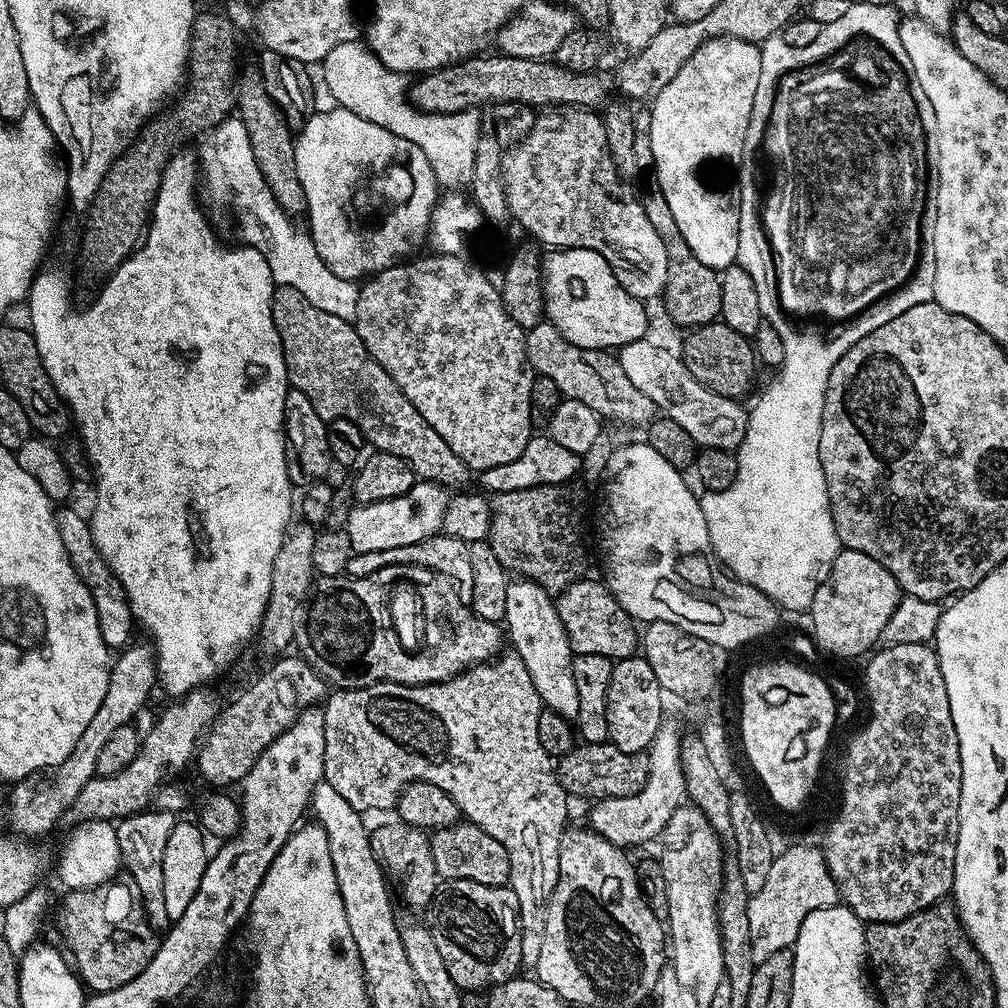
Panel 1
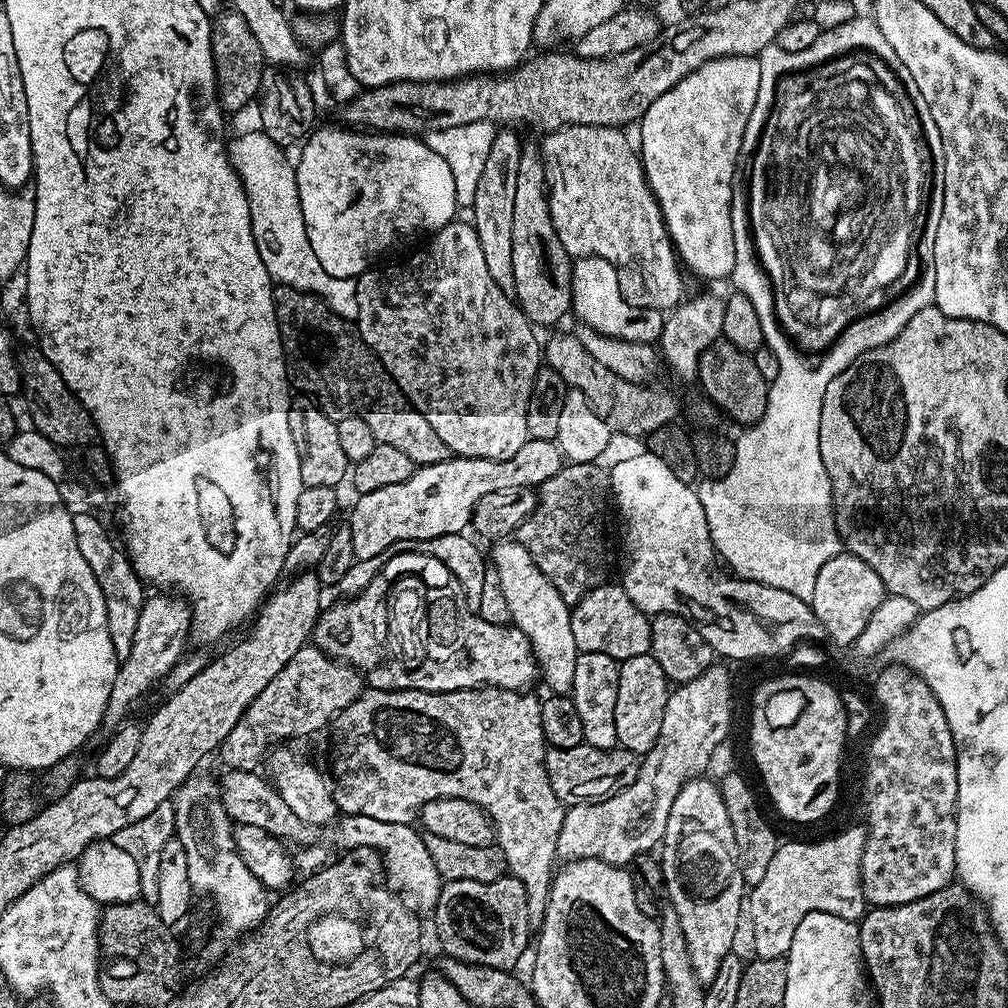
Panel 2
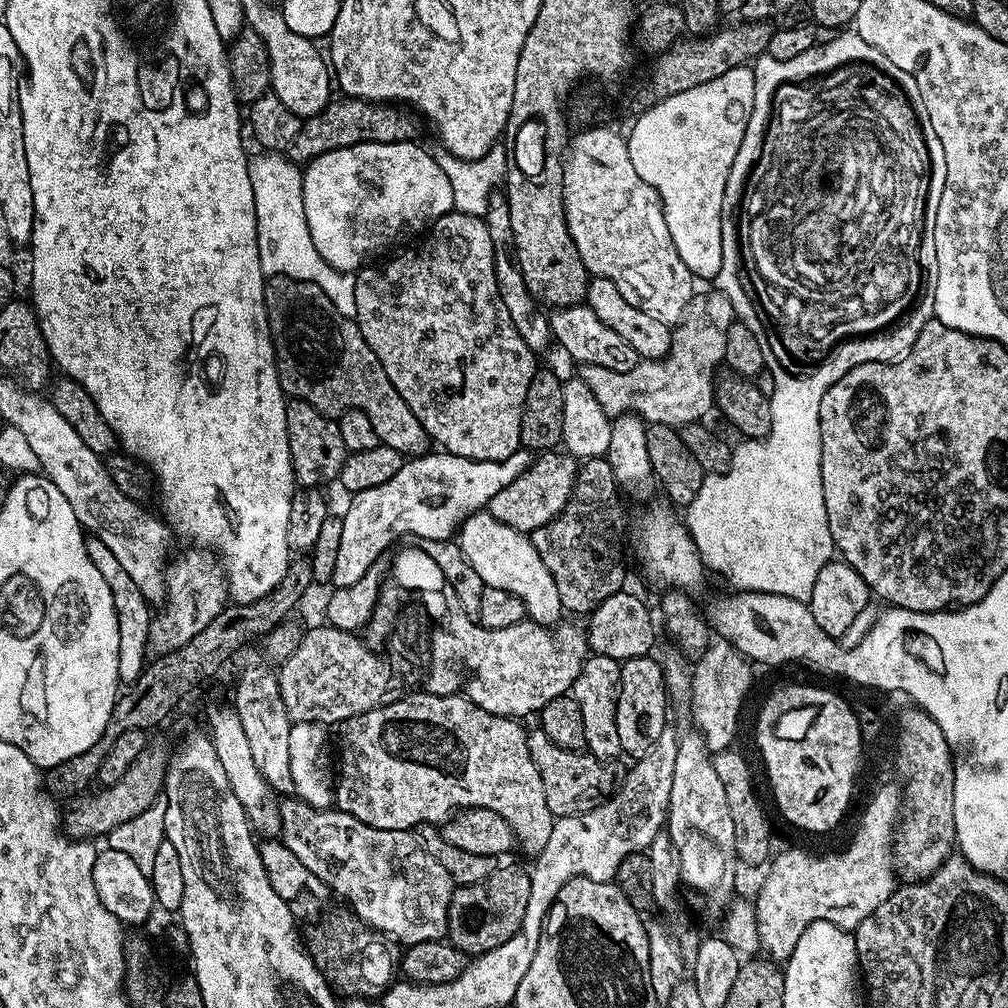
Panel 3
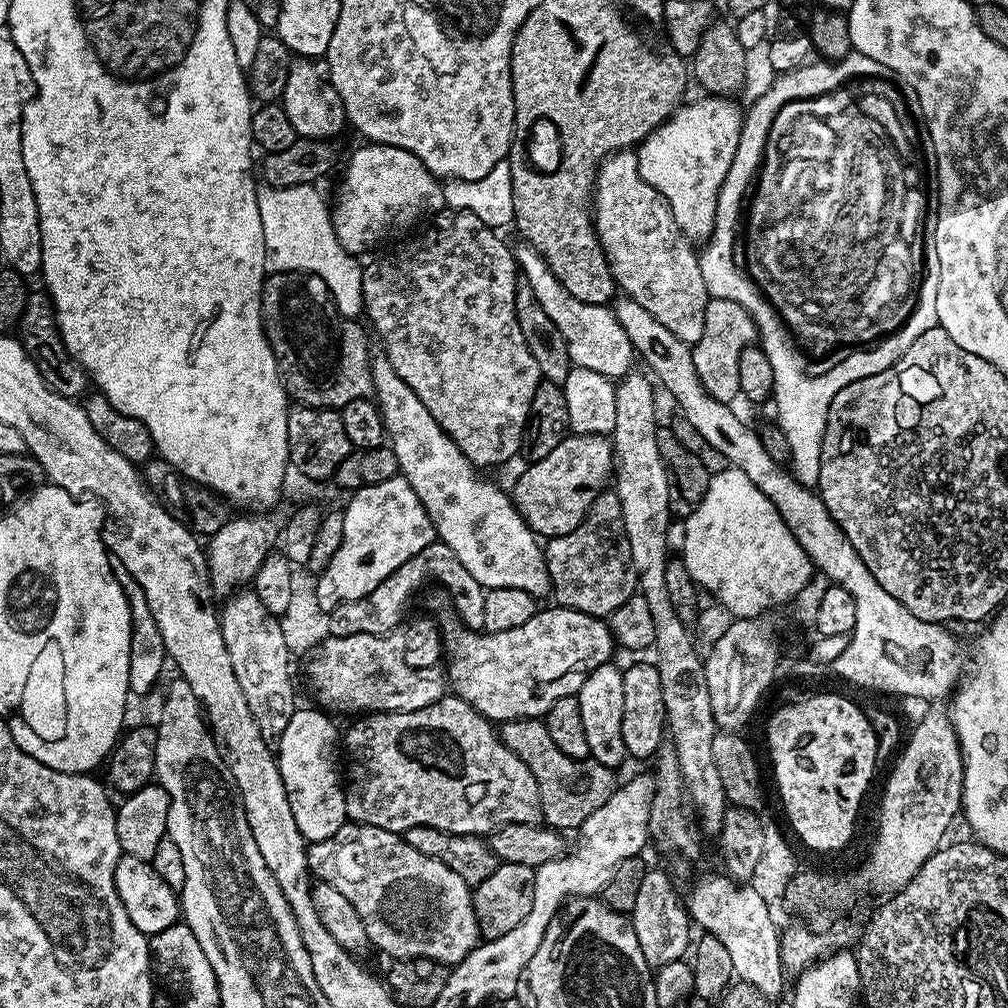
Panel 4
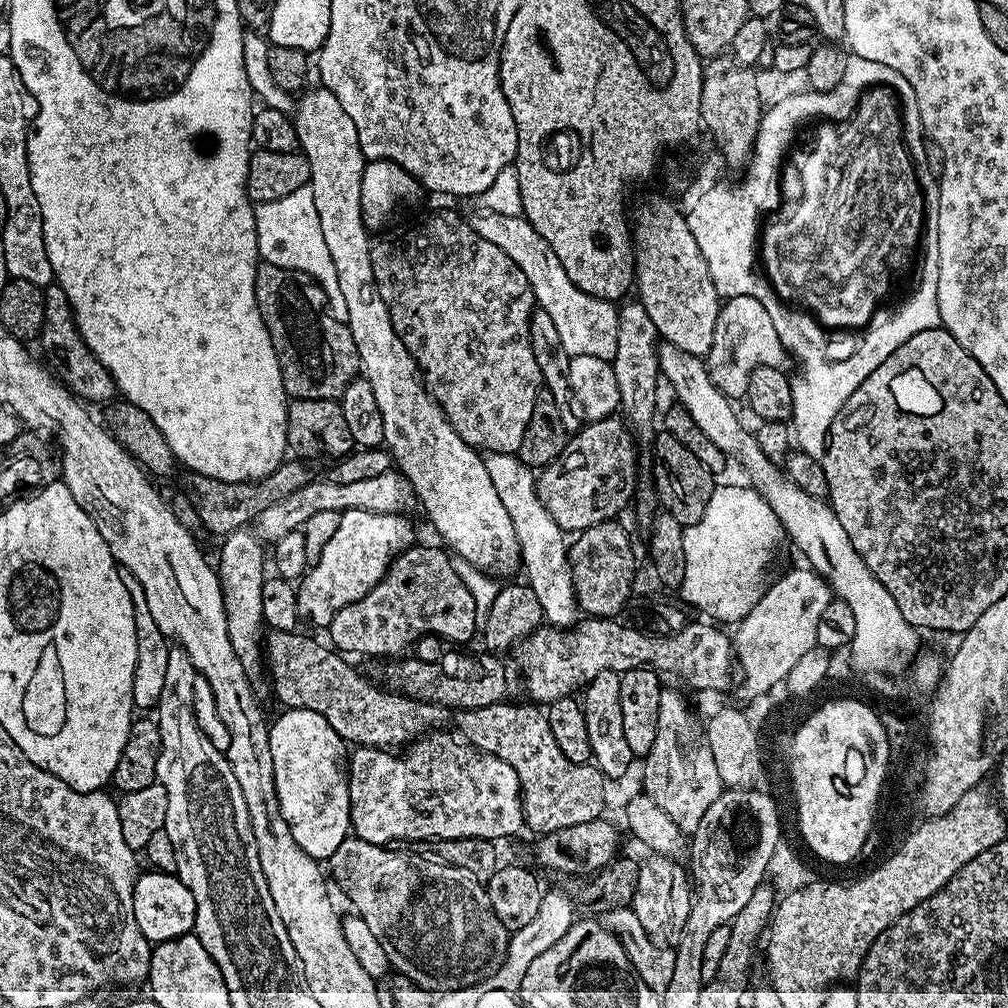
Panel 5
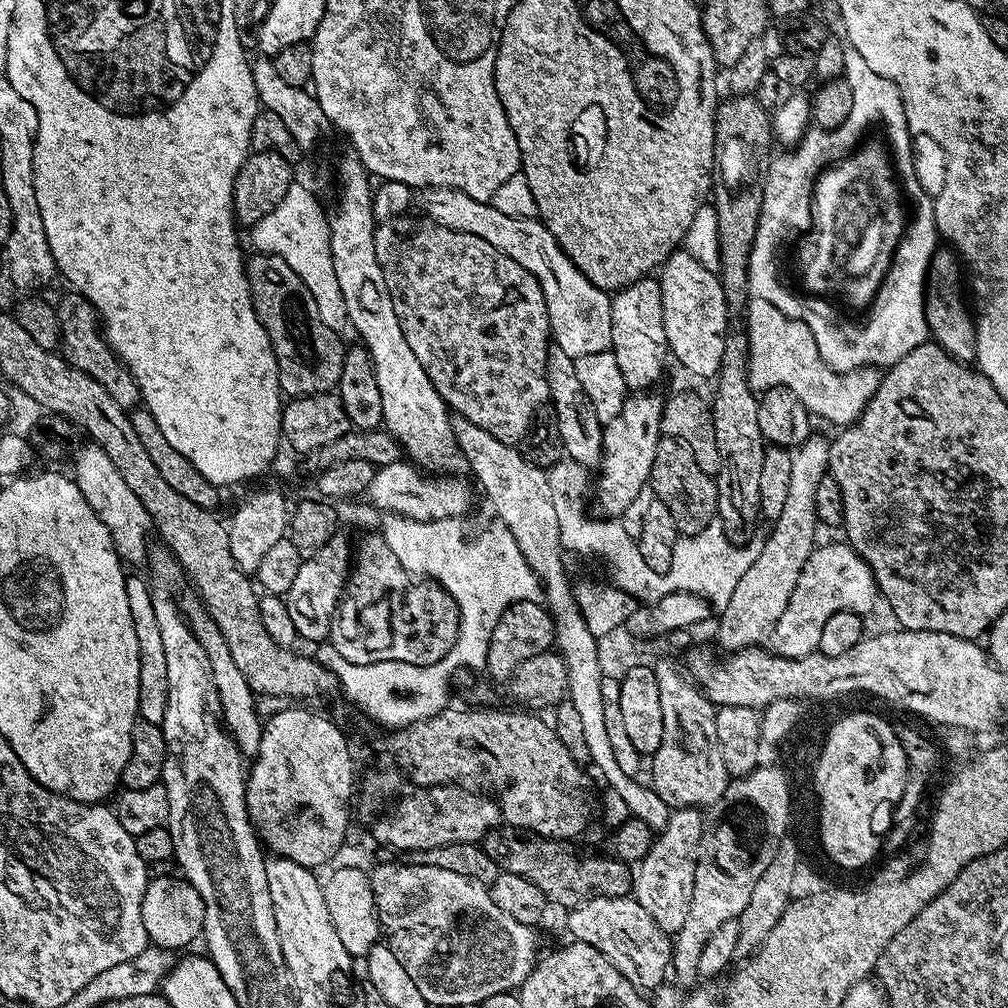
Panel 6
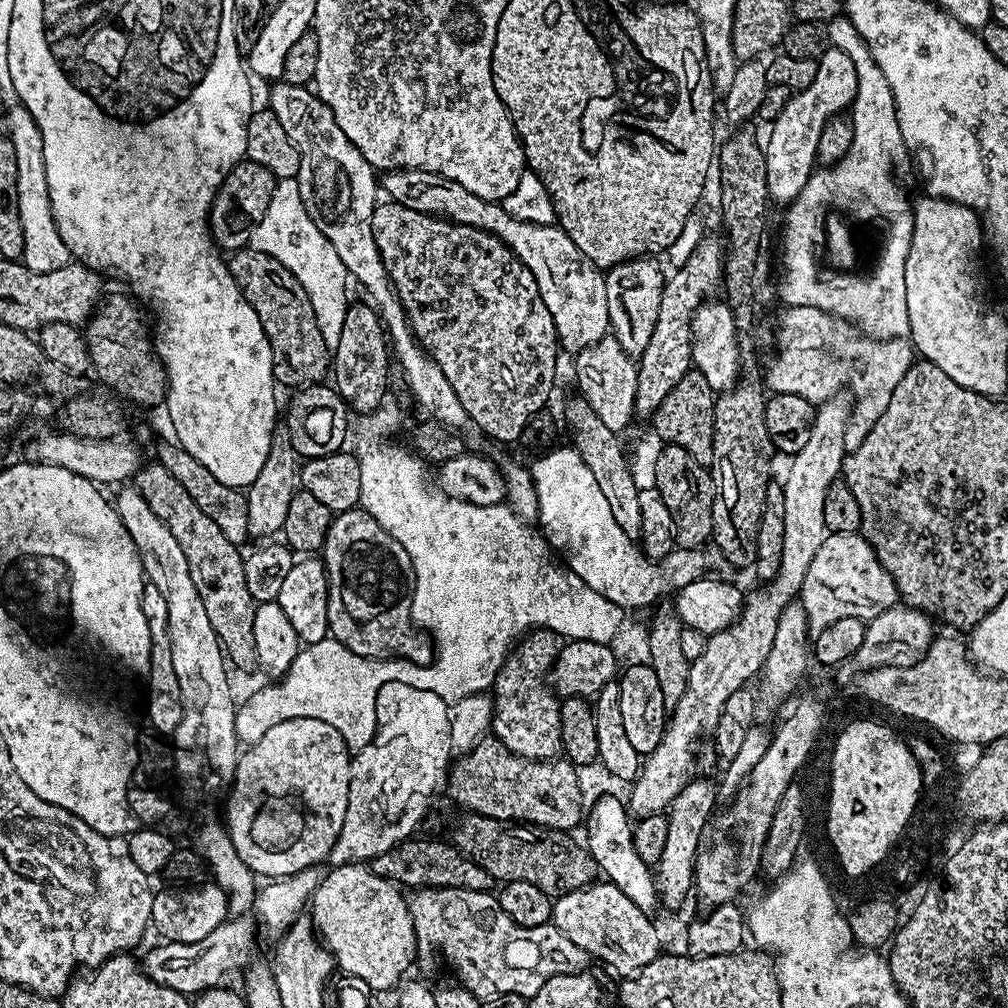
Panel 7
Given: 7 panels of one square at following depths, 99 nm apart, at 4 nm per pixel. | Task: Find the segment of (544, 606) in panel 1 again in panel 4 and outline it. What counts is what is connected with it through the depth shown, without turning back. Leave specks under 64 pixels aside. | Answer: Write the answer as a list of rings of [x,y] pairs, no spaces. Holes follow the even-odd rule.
[[[380,354],[372,357],[372,391],[375,403],[380,409],[380,416],[384,419],[387,443],[400,463],[399,475],[405,476],[414,494],[418,494],[434,526],[439,543],[453,552],[458,562],[462,562],[462,566],[470,570],[470,575],[475,580],[488,586],[510,586],[526,590],[537,598],[543,598],[544,595],[547,597],[550,581],[548,567],[544,565],[544,549],[531,526],[516,511],[511,495],[488,480],[480,480],[481,473],[477,465],[470,463],[466,454],[458,450],[458,446],[444,433],[442,426],[434,422],[430,410],[422,406],[422,398],[418,398],[418,394],[414,394],[414,390],[410,390],[410,386],[406,386],[402,378],[398,378],[394,366],[390,366],[388,359]]]

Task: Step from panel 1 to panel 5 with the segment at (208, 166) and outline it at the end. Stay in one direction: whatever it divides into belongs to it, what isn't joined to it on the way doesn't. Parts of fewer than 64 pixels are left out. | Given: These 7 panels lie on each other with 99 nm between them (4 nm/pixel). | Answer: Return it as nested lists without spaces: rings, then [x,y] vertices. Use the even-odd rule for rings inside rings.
[[[308,183],[298,186],[286,198],[274,198],[274,202],[256,204],[256,229],[258,230],[258,250],[263,263],[282,266],[290,270],[304,272],[320,285],[328,310],[335,320],[346,321],[346,301],[338,287],[338,273],[334,270],[334,258],[322,238],[322,226],[318,222],[318,209],[314,207],[314,190]]]

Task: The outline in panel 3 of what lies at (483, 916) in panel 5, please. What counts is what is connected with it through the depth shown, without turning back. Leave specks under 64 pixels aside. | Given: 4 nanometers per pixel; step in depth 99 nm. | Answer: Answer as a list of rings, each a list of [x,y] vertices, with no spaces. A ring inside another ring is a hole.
[[[294,798],[283,799],[280,805],[281,843],[287,846],[306,870],[311,870],[318,878],[322,878],[333,893],[338,892],[346,898],[354,908],[353,913],[363,923],[393,941],[401,940],[401,945],[404,946],[444,940],[447,937],[448,911],[454,891],[452,875],[446,866],[442,866],[442,862],[433,858],[431,852],[411,831],[380,830],[340,809],[316,809],[303,802],[299,803]]]

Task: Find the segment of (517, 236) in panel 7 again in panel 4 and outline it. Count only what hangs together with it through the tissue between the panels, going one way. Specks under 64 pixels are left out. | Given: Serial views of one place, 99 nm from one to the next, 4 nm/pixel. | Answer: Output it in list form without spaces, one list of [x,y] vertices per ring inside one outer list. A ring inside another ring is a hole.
[[[523,242],[517,243],[514,248],[514,255],[523,279],[527,280],[530,290],[534,290],[534,298],[542,305],[542,310],[554,321],[554,326],[566,338],[566,350],[570,354],[573,365],[586,370],[598,370],[598,374],[609,378],[625,376],[633,369],[634,349],[626,330],[616,321],[615,311],[603,304],[587,304],[578,302],[574,294],[570,294],[554,278],[550,266],[544,261],[544,257],[538,255]]]

